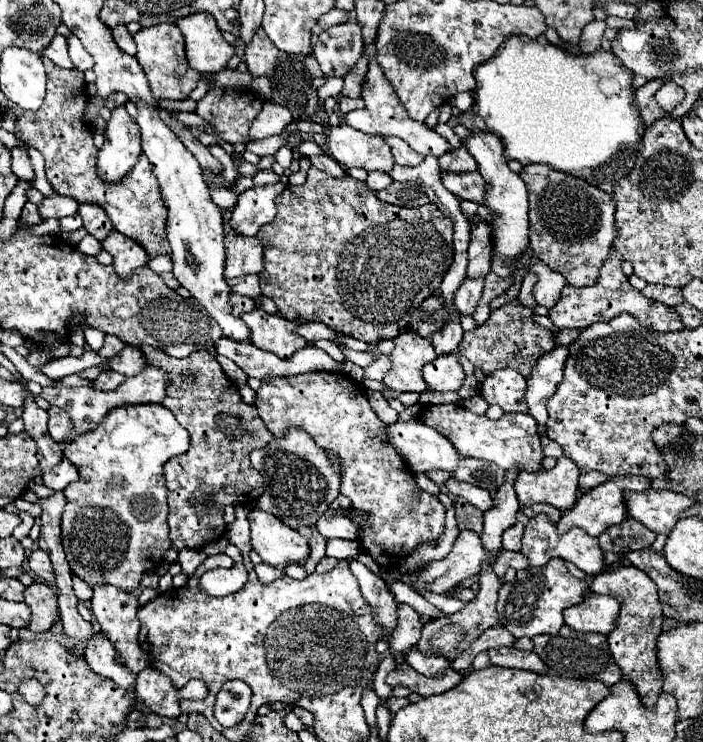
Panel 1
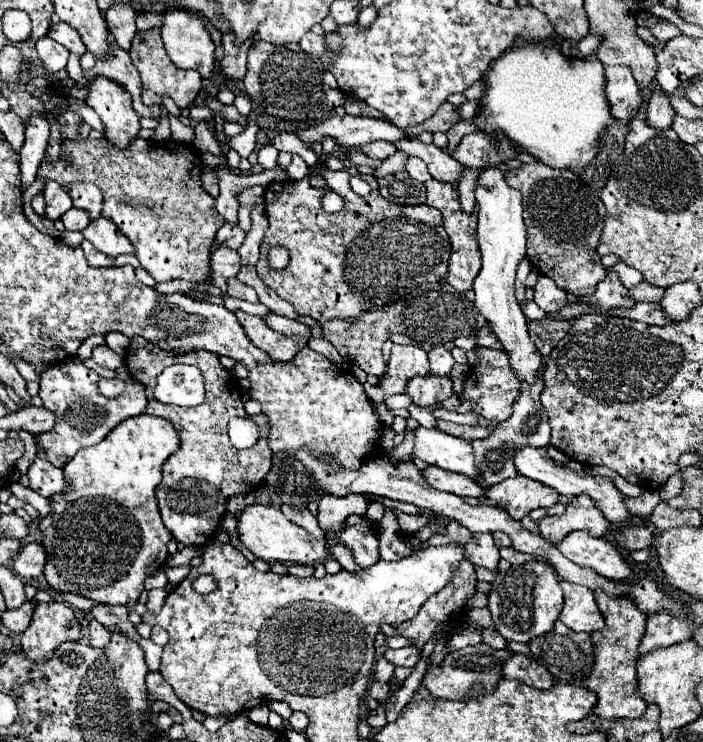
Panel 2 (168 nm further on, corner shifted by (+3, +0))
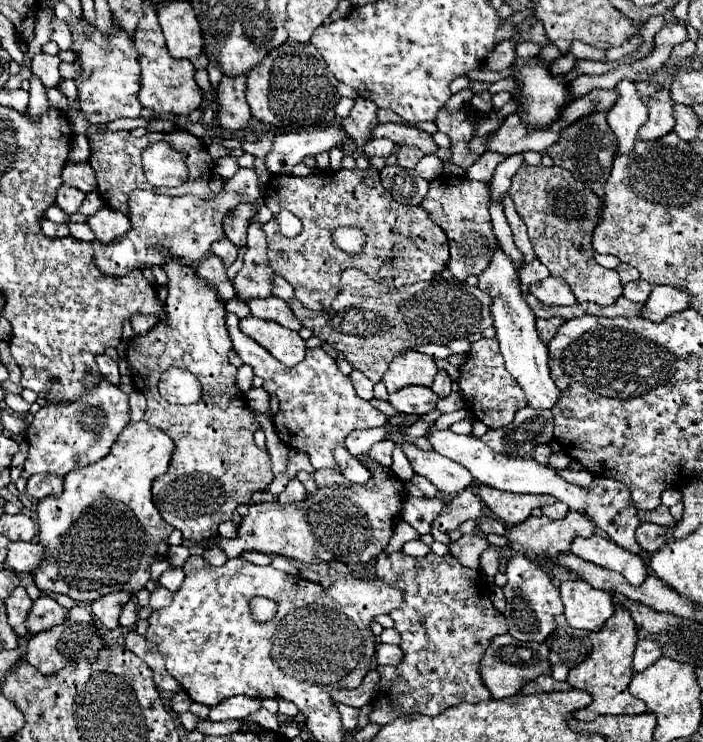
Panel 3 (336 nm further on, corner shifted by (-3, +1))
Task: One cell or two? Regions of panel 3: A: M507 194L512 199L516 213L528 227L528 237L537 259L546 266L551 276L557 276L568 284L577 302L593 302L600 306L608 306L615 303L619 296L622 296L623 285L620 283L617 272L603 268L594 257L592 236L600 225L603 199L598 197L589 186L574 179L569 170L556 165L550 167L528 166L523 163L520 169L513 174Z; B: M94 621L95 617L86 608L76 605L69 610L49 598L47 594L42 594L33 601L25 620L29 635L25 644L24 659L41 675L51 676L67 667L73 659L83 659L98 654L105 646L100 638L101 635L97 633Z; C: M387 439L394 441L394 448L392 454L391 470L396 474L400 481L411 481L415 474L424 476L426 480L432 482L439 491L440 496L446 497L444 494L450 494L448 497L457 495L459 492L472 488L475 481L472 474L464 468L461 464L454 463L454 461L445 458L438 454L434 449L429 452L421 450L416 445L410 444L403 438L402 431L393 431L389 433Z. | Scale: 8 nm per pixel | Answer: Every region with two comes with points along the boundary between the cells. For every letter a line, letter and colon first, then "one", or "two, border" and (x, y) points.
A: one
B: two, border (68, 609), (66, 618), (61, 623), (44, 631), (29, 635)
C: two, border (395, 443), (400, 446), (415, 473)

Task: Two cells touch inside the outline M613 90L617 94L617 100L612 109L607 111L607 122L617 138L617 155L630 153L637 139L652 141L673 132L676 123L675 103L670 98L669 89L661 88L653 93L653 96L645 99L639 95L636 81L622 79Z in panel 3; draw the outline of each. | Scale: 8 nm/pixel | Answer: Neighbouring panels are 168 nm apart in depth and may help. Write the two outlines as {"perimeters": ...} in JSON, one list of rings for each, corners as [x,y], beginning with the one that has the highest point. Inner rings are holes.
{"perimeters":[[[[622,79],[613,90],[617,100],[607,111],[609,128],[617,138],[617,155],[627,155],[637,142],[640,127],[648,120],[647,99],[639,95],[636,81]]],[[[659,89],[648,97],[648,120],[640,127],[637,139],[652,141],[673,132],[676,119],[674,118],[674,101],[670,98],[669,89]]]]}

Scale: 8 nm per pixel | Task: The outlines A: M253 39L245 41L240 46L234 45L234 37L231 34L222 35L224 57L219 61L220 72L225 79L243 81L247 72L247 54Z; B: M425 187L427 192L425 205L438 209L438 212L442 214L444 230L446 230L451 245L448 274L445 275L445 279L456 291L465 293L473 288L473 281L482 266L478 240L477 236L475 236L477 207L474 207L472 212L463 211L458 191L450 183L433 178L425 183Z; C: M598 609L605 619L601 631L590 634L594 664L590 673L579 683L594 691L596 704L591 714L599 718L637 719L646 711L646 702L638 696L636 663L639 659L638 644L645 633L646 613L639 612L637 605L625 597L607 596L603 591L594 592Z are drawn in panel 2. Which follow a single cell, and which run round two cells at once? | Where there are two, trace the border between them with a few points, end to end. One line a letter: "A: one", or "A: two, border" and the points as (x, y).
A: one
B: one
C: one

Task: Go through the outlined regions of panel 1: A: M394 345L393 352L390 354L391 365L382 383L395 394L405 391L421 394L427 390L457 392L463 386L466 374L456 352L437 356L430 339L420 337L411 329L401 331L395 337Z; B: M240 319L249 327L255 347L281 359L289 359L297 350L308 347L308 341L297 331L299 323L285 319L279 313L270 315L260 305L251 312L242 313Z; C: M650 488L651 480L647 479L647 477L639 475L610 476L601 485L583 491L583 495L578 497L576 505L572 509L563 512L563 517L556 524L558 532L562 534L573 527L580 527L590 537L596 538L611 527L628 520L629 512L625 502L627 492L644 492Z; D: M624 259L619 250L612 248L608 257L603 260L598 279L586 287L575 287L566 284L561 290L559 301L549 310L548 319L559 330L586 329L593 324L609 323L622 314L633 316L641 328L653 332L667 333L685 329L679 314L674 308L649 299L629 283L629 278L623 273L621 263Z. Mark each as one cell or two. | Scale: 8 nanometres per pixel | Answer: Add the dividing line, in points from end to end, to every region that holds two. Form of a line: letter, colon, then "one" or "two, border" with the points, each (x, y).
A: two, border (438, 356), (421, 368), (422, 378), (428, 389)
B: one
C: one
D: one

